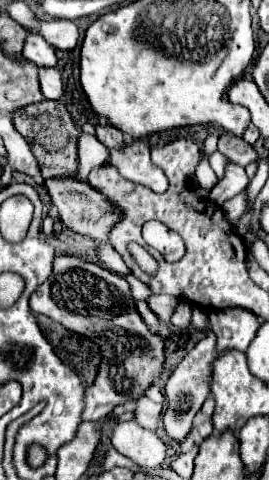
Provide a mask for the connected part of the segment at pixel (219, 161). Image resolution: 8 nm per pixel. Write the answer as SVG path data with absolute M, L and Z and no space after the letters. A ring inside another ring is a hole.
M213 152L211 156L209 156L209 164L211 164L211 168L213 168L213 172L221 178L223 176L223 168L225 168L225 162L229 162L221 152Z

